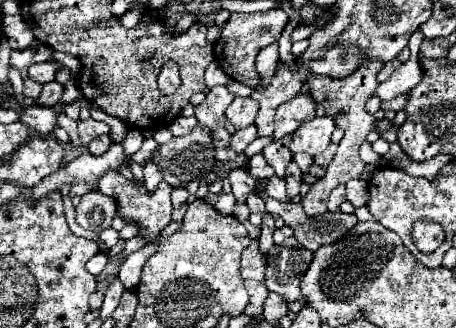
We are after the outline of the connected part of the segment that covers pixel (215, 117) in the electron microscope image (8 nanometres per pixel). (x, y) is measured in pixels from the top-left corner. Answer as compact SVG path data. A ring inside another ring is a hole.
M216 86L212 90L208 90L206 100L202 104L196 106L196 118L202 126L206 126L212 134L212 142L214 142L214 150L220 162L226 160L234 160L238 162L238 166L246 168L248 158L244 154L238 154L231 148L228 148L230 142L230 134L224 128L224 110L228 108L228 104L234 100L234 96L224 88L224 86Z

